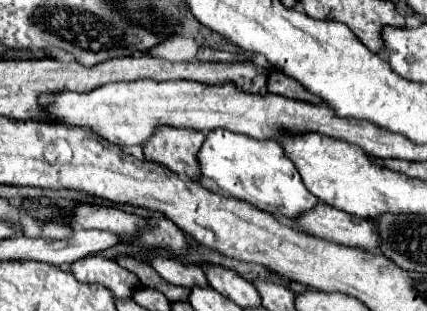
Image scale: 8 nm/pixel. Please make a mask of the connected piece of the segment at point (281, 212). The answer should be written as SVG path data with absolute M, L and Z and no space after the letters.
M215 129L213 133L207 133L203 149L199 151L199 165L201 173L213 179L219 191L229 197L247 201L275 217L297 221L303 213L311 211L319 203L319 199L305 189L293 161L287 157L279 141L257 141L227 129Z

